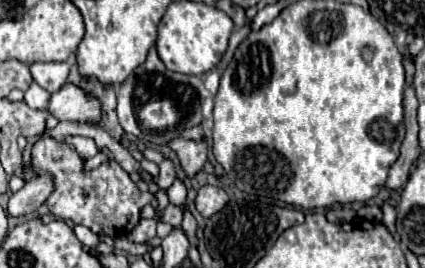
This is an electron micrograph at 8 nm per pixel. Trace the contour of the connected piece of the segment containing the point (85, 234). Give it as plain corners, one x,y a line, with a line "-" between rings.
76,224
76,226
74,226
74,232
76,232
78,240
80,240
86,248
90,248
90,250
94,250
94,248
100,244
98,234
94,234
90,228
86,228
86,226
82,226
82,224

